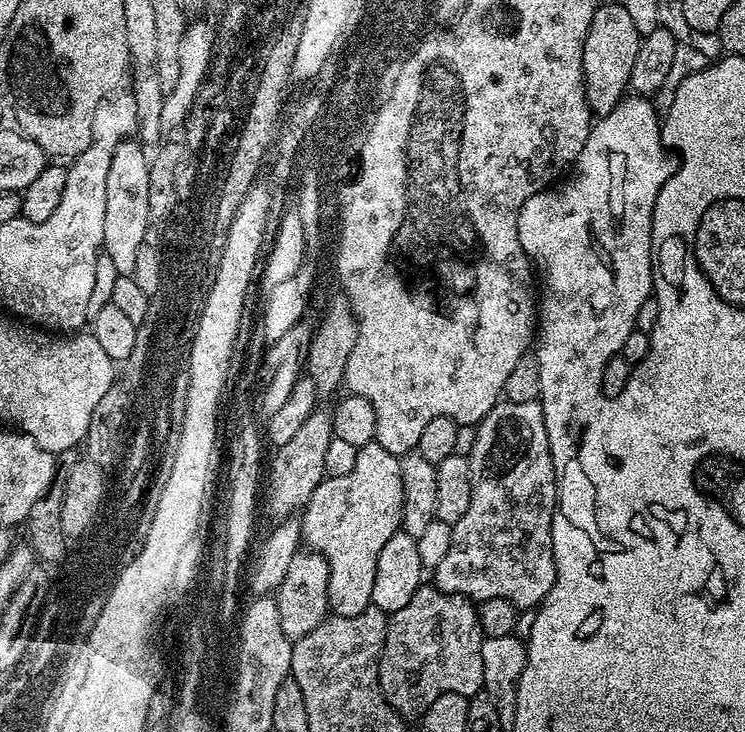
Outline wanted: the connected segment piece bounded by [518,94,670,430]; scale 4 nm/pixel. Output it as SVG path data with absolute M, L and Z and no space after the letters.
M625 95L624 99L614 106L614 110L610 110L610 114L599 117L593 123L592 132L588 135L586 145L582 148L582 154L579 155L573 165L572 173L569 173L563 181L563 184L565 183L564 189L560 193L543 191L534 194L520 207L520 213L518 214L518 242L522 242L522 250L526 250L529 261L536 262L536 260L540 260L541 266L544 267L544 292L542 288L538 296L538 344L540 340L540 349L535 349L534 352L538 358L540 382L546 382L547 380L568 382L570 406L572 406L574 424L578 430L590 430L593 427L598 430L605 429L603 424L593 424L594 417L591 410L591 407L598 402L606 402L610 399L601 388L602 373L606 368L606 362L611 356L621 355L626 338L635 331L639 307L651 297L654 290L654 277L652 275L653 210L657 202L657 196L670 175L670 164L668 168L667 162L664 161L666 149L660 140L662 120L658 112L656 116L656 108L651 104L652 102L651 99L642 95Z

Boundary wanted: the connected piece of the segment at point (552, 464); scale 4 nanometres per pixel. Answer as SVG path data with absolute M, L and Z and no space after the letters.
M501 399L483 416L479 424L475 425L476 437L473 448L468 453L470 462L470 478L472 479L472 497L470 498L470 510L458 518L458 522L452 525L452 541L446 558L438 562L434 569L435 587L442 589L446 594L458 594L466 596L473 602L489 600L490 598L506 598L517 608L536 608L546 598L546 594L554 586L556 577L556 563L554 562L554 550L552 549L552 518L556 515L556 461L552 458L550 442L546 434L546 422L544 421L544 406L539 399L530 402L514 402Z

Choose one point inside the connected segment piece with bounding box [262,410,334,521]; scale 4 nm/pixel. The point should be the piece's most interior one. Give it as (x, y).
(295, 470)

